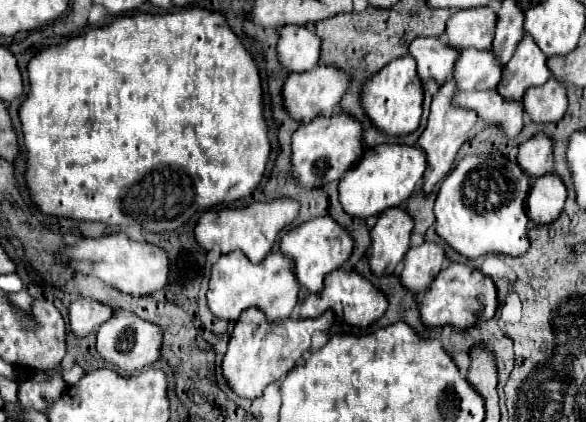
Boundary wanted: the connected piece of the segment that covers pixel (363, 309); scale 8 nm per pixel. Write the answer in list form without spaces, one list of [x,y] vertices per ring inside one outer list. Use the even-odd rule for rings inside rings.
[[[343,268],[331,272],[325,278],[325,288],[323,292],[317,294],[307,294],[303,298],[301,310],[299,310],[299,318],[317,318],[323,312],[333,310],[335,318],[345,322],[347,326],[357,326],[357,328],[367,328],[373,322],[377,322],[385,310],[387,310],[387,298],[383,298],[383,294],[369,282],[365,280],[361,274],[357,272],[347,272]]]

